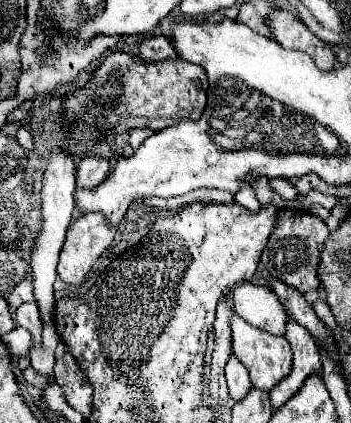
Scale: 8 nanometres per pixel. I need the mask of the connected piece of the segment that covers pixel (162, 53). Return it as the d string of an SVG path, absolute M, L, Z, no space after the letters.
M150 36L150 38L144 38L140 42L140 56L144 60L156 62L156 60L174 58L176 56L176 50L172 48L172 44L164 36Z

